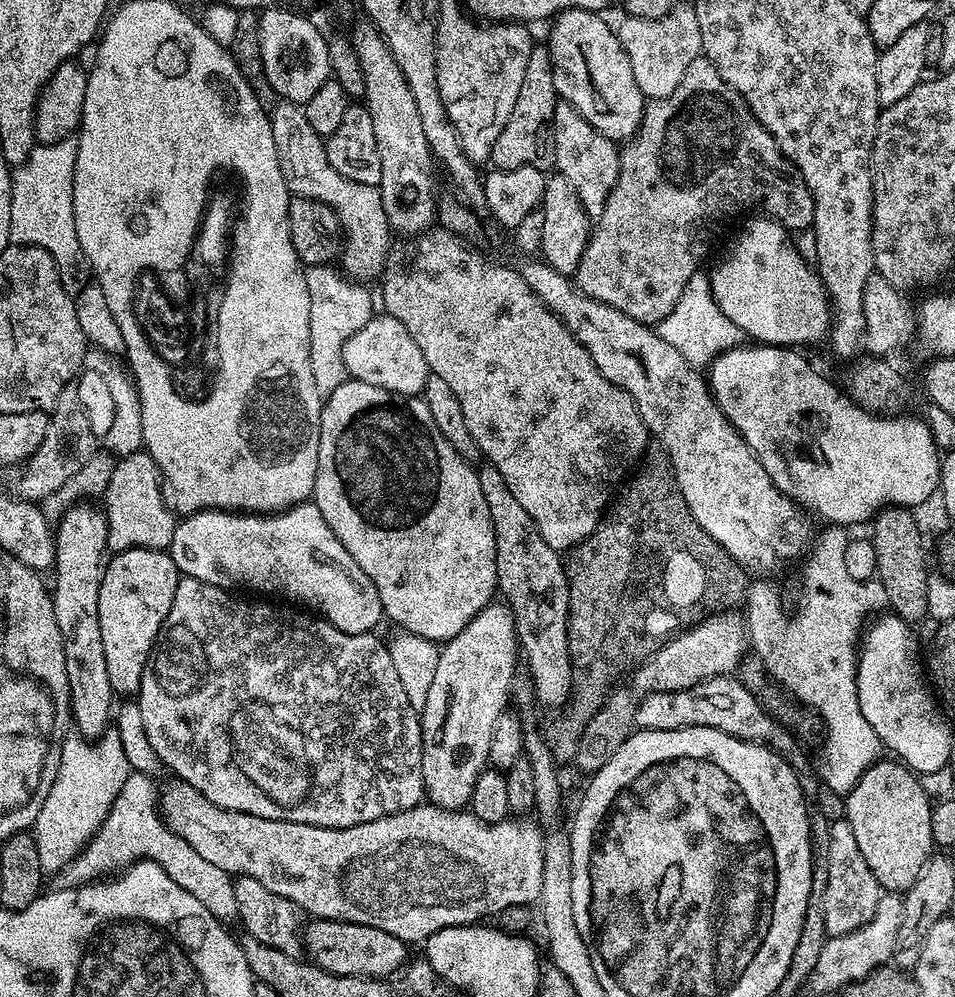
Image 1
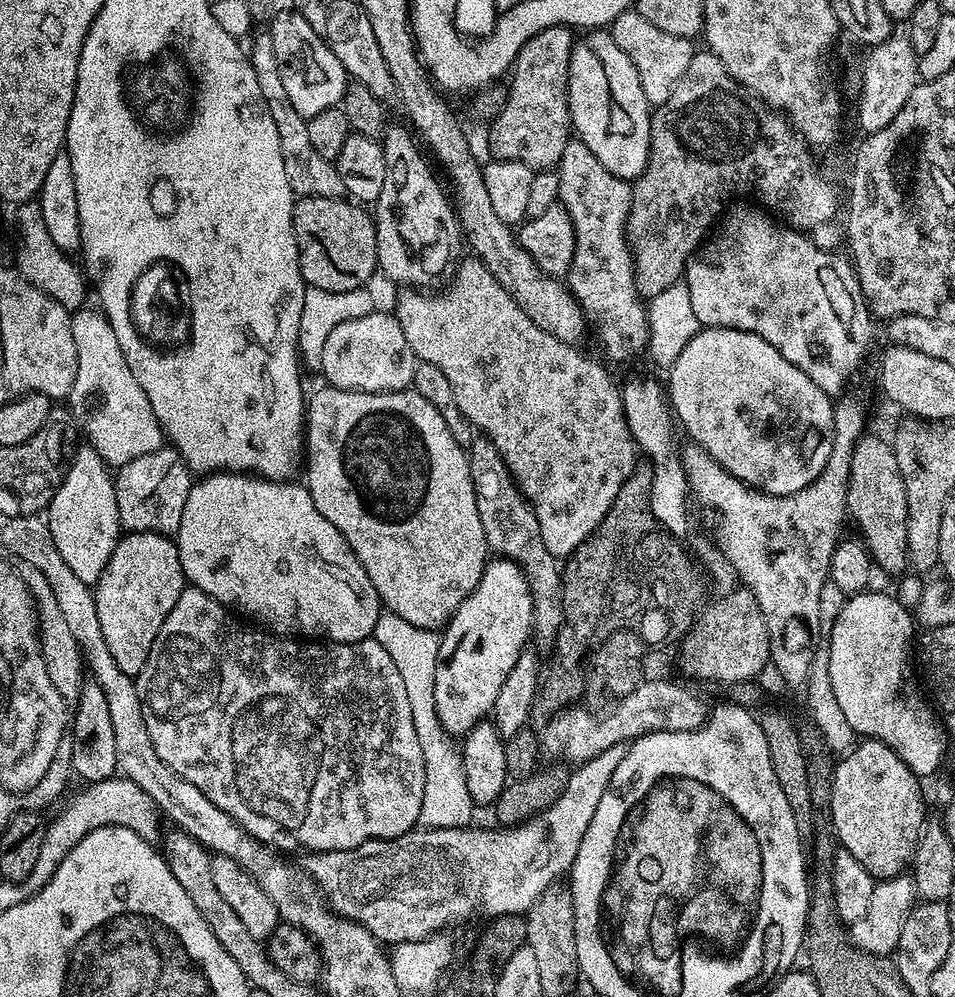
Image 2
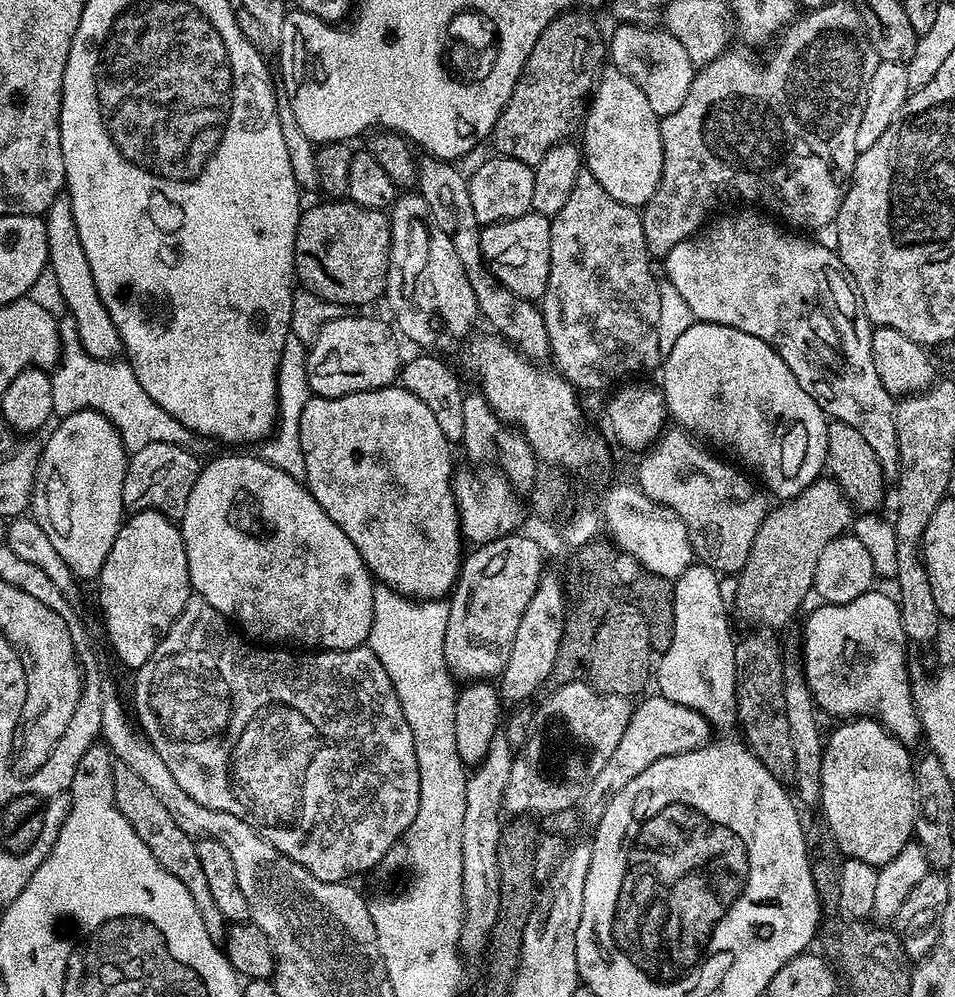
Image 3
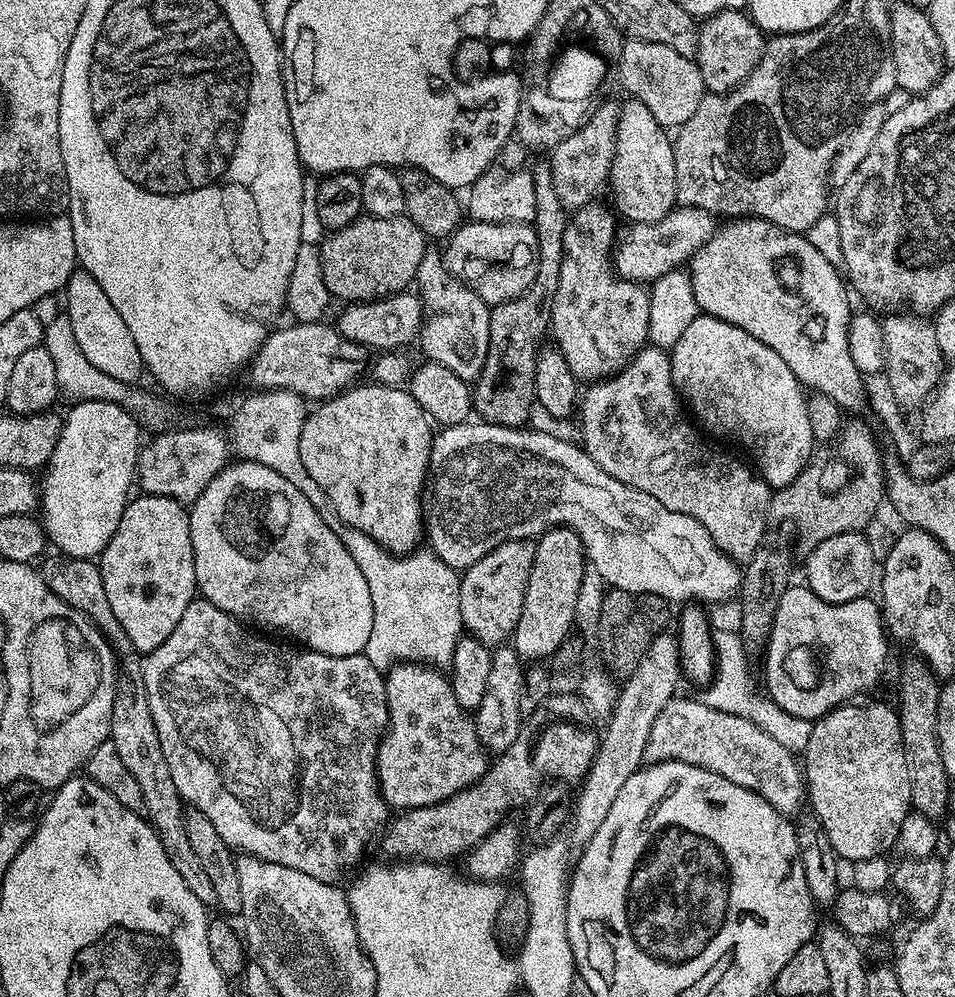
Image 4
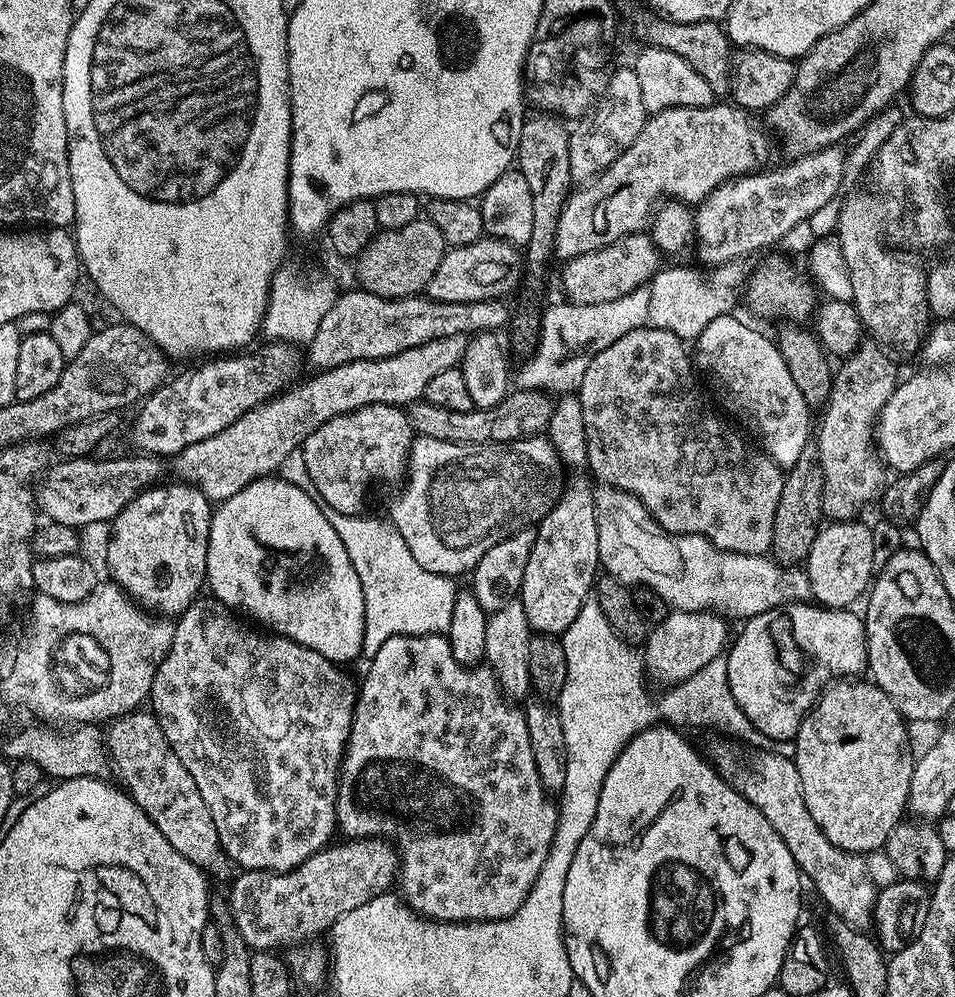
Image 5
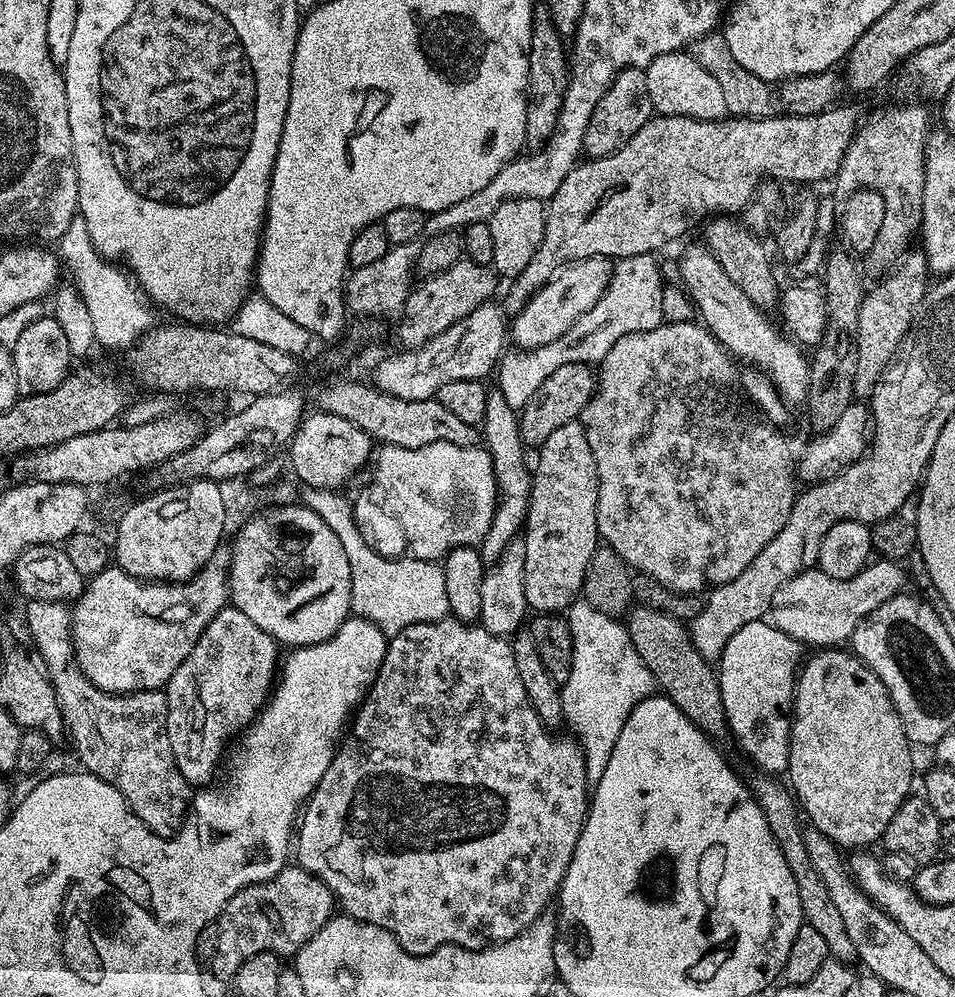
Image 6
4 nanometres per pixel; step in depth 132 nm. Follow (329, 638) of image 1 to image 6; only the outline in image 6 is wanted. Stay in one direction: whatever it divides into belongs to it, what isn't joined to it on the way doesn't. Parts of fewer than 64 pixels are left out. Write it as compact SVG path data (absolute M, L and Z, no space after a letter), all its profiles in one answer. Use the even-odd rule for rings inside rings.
M225 606L222 610L218 610L218 614L214 614L214 618L210 618L210 622L204 627L204 633L198 638L196 644L192 645L192 649L182 662L182 666L178 666L178 670L174 670L174 674L168 679L166 685L166 695L168 697L168 737L170 738L170 746L174 750L174 758L178 770L192 786L204 786L208 779L216 772L216 767L221 767L222 757L225 755L224 743L237 734L243 733L244 729L252 723L260 714L260 709L268 702L268 697L271 696L274 685L278 680L278 665L282 660L282 652L278 647L278 641L270 634L266 634L262 630L262 626L254 626L254 622L250 622L250 618L246 618L246 614L242 614L242 610L231 606Z

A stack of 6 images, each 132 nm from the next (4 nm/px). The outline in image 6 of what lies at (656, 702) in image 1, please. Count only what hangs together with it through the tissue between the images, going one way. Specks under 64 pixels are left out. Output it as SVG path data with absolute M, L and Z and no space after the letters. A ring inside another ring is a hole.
M285 866L269 880L238 890L238 894L226 902L215 921L218 942L210 961L212 972L220 980L231 981L238 966L242 966L246 958L254 958L254 954L273 952L281 958L291 957L333 916L332 891L304 868Z

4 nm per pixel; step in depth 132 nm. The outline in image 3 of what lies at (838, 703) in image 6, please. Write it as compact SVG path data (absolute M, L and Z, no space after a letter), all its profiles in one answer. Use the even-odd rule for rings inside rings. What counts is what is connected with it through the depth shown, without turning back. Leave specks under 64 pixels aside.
M852 718L837 724L840 725L833 730L832 737L827 737L822 758L822 820L847 859L873 864L879 870L900 853L902 846L909 844L916 830L914 760L911 755L908 757L909 749L885 730L879 720Z

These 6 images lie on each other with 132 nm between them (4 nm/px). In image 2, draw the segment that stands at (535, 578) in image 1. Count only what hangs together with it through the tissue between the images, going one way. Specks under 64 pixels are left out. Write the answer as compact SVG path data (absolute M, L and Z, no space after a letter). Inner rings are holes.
M480 434L473 439L472 445L466 451L470 478L474 482L474 498L478 502L478 518L482 518L482 530L486 534L488 551L497 557L514 561L524 572L532 595L531 639L534 644L536 640L535 647L541 653L551 653L564 626L561 565L557 557L552 556L550 550L546 550L538 518L534 518L534 510L528 504L527 498L521 494L502 454L498 454L498 446L494 446L492 440Z

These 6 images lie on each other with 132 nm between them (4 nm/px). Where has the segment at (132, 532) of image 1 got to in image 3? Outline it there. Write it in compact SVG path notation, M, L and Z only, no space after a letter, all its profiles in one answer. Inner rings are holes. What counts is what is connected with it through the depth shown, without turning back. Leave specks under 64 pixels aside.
M166 442L146 446L146 450L131 453L122 486L122 502L129 513L161 512L173 522L186 514L186 502L190 502L190 490L198 478L202 464L192 452Z

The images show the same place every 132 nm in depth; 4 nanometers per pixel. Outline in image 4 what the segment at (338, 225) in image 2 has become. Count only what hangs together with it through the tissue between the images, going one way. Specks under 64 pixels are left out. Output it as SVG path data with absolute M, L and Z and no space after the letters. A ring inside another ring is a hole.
M361 214L354 222L350 222L350 226L346 226L342 230L337 232L329 232L323 237L324 241L319 241L318 247L320 250L320 261L322 262L322 274L326 278L326 286L329 293L333 297L336 296L343 302L367 302L369 300L383 300L386 296L395 296L397 292L403 292L415 281L418 274L418 266L422 262L424 253L426 251L426 237L424 231L420 229L412 219L406 214L403 216L395 216L394 218L378 218L377 216L369 216L367 214Z

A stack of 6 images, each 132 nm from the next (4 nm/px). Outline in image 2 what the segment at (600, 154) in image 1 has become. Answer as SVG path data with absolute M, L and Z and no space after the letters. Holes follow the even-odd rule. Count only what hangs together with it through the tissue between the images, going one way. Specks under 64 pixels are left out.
M578 138L569 139L566 150L562 150L562 158L558 165L560 174L559 203L570 214L570 222L574 226L574 258L566 283L572 296L579 302L584 312L587 325L604 350L605 356L614 362L624 362L647 349L648 313L645 301L637 290L635 261L632 250L628 247L626 225L630 206L632 205L632 184L618 178L594 158L590 146L586 146Z

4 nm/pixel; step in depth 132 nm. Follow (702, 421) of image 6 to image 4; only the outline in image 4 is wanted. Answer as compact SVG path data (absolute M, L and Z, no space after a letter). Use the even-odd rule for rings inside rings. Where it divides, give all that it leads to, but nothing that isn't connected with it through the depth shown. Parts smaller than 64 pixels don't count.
M643 347L620 372L589 383L587 388L588 393L585 396L583 393L578 404L579 439L584 451L594 458L594 462L598 462L598 466L602 466L602 470L606 470L606 474L618 478L618 482L650 494L650 498L658 498L666 510L686 514L702 522L710 538L714 538L718 547L733 560L747 562L755 552L760 551L765 543L764 531L770 528L768 507L773 489L747 463L744 465L742 461L711 448L692 429L693 421L686 415L685 405L672 381L671 355L665 349Z

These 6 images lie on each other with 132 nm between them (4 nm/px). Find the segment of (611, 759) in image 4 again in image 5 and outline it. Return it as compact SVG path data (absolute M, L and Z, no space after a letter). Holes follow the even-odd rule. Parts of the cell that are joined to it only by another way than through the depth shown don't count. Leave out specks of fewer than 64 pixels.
M669 611L665 619L660 621L658 626L654 626L654 630L642 645L647 679L664 684L660 686L675 686L698 674L702 666L721 659L730 640L728 624L725 617L715 612Z

